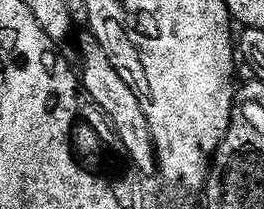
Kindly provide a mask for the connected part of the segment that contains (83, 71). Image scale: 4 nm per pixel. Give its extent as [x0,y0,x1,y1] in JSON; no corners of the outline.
[77,30,157,173]

